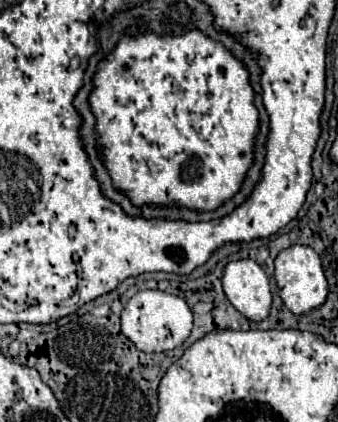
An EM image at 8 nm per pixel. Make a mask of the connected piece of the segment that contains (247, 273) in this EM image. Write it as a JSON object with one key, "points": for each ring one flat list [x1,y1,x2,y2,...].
{"points":[[253,259,231,261,223,269,223,291,231,305,251,321,263,321,271,309,271,287]]}

